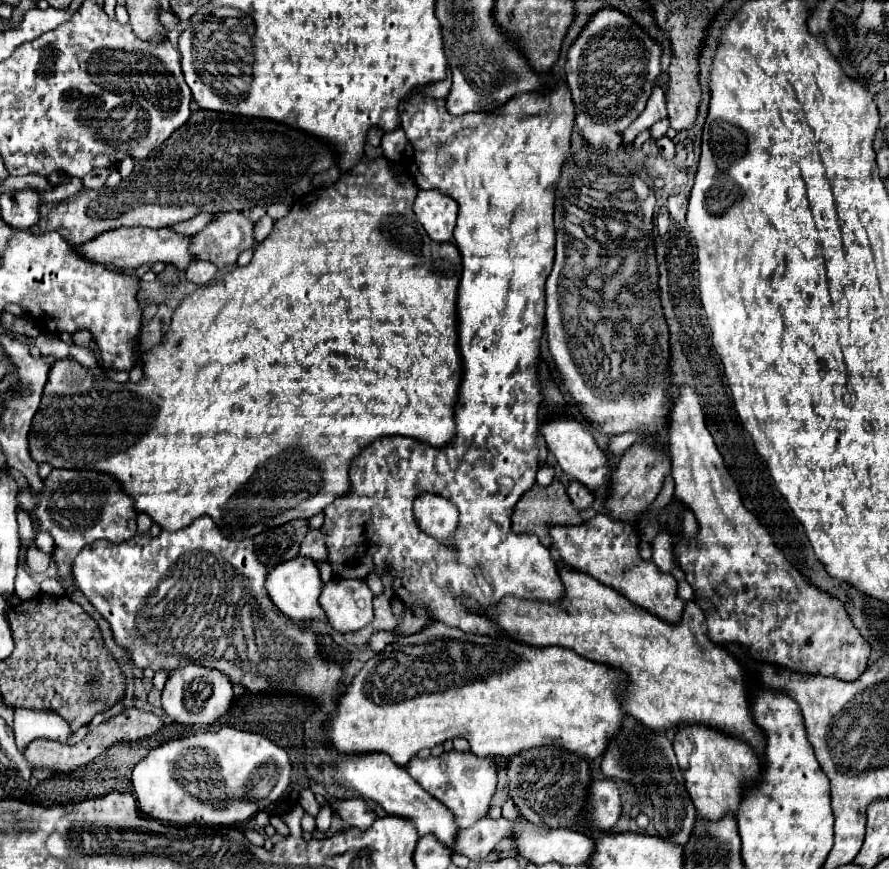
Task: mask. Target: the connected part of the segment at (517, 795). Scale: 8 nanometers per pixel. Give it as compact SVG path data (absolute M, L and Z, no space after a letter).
M531 748L509 760L509 794L519 814L531 822L575 828L589 782L589 762L561 748Z

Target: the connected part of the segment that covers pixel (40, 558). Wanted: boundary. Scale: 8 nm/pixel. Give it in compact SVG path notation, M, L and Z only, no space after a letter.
M35 542L27 548L27 566L29 566L29 570L31 570L33 574L45 572L47 566L49 566L49 562L51 562L51 556L45 554L45 552L41 552L41 550L35 546Z

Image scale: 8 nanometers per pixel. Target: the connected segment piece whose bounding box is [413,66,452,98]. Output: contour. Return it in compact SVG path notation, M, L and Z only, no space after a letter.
M447 66L447 76L445 80L439 80L439 82L435 82L435 84L429 84L429 86L421 86L421 88L415 88L413 90L413 94L415 92L425 92L425 94L429 94L429 96L435 96L435 98L445 98L447 94L449 94L449 88L452 85L452 71L449 66Z

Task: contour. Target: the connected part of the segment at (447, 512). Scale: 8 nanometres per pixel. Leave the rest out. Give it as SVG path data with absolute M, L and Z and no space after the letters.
M425 494L425 510L421 512L419 506L419 510L415 510L415 518L419 522L419 528L425 534L435 536L435 540L439 542L451 542L451 538L455 536L455 526L459 526L459 510L437 494Z

